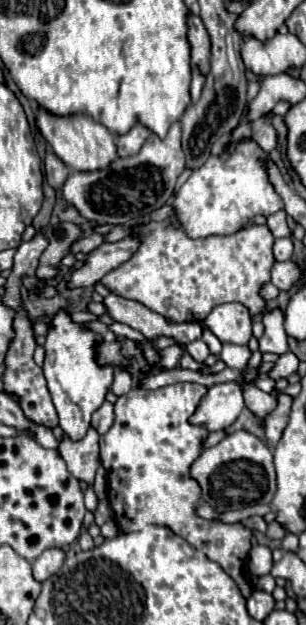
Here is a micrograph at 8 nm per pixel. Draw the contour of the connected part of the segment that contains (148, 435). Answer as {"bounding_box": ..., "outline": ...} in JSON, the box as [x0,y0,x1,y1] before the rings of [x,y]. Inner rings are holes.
{"bounding_box":[101,383,253,599],"outline":[[[175,383],[155,391],[131,389],[115,403],[115,423],[101,435],[101,463],[109,481],[109,503],[115,521],[123,533],[141,531],[145,525],[169,527],[175,535],[183,537],[189,545],[203,551],[211,561],[239,585],[241,595],[247,599],[253,593],[247,581],[247,553],[251,549],[251,533],[241,523],[225,525],[207,521],[195,515],[195,505],[201,501],[197,481],[189,477],[189,465],[201,453],[201,443],[207,431],[189,425],[197,401],[207,393],[207,387],[197,383]]]}

